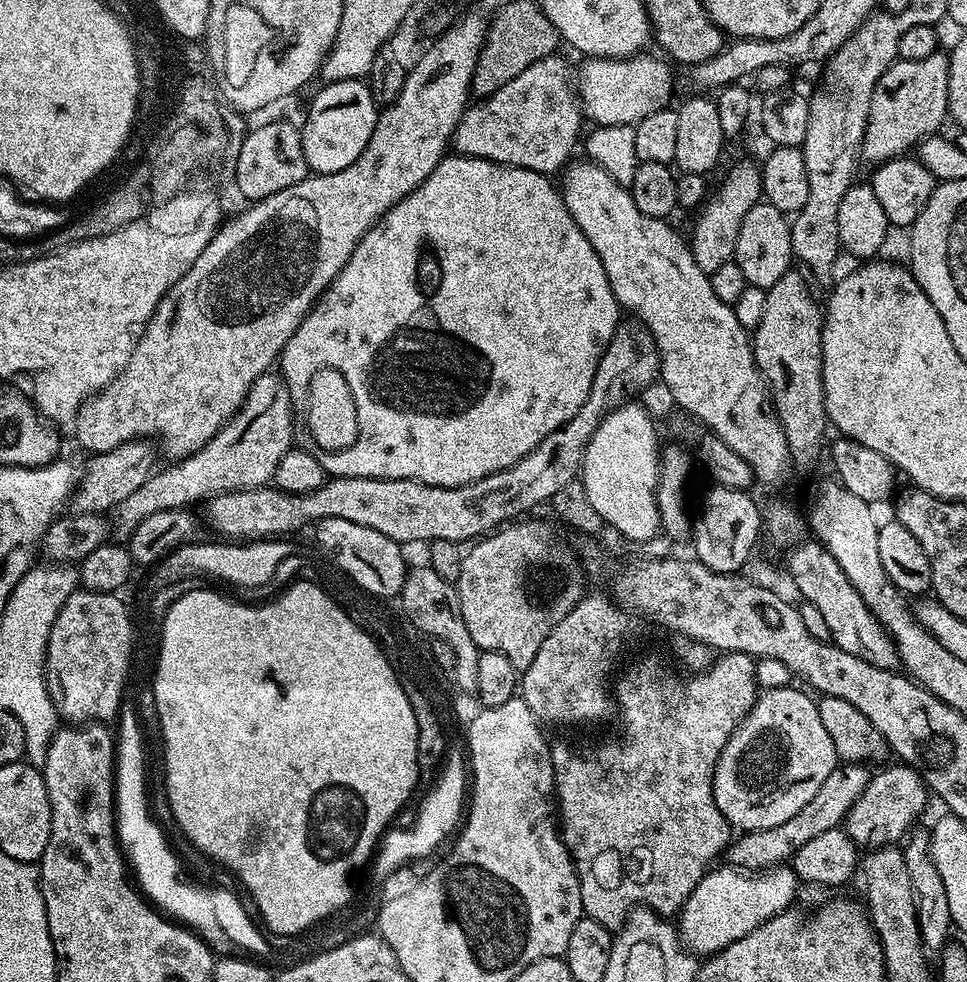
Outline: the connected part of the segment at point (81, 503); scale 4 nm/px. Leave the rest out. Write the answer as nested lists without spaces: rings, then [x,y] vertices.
[[[141,438],[127,440],[125,444],[109,452],[89,455],[88,465],[82,468],[82,475],[74,492],[75,507],[81,512],[111,513],[122,502],[122,498],[130,498],[130,494],[134,494],[134,490],[138,490],[138,486],[142,486],[142,482],[146,482],[152,475],[157,467],[156,452],[158,456],[157,445],[151,439]]]

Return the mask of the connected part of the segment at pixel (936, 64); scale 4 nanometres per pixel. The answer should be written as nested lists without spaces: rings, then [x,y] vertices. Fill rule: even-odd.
[[[937,50],[930,58],[921,60],[897,59],[878,78],[868,107],[868,125],[860,141],[860,155],[872,166],[905,155],[927,136],[939,133],[948,115],[948,56]]]

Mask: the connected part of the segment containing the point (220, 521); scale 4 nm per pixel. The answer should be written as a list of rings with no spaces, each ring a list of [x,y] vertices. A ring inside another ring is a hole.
[[[635,318],[621,319],[614,330],[614,338],[610,338],[610,346],[606,346],[606,354],[602,354],[602,362],[598,362],[598,370],[594,374],[594,382],[590,394],[586,398],[586,402],[582,402],[582,410],[578,410],[578,414],[574,414],[574,418],[570,418],[570,422],[566,422],[564,427],[554,430],[554,434],[550,434],[546,438],[542,438],[542,442],[538,442],[538,446],[534,446],[534,450],[530,454],[526,454],[514,466],[510,466],[506,470],[502,470],[498,474],[490,474],[486,478],[482,478],[478,482],[470,482],[466,486],[458,486],[457,488],[439,488],[438,486],[430,486],[423,484],[417,480],[379,480],[378,478],[346,478],[345,476],[334,476],[325,479],[323,486],[318,490],[310,490],[306,494],[293,494],[292,492],[281,492],[275,486],[265,486],[262,488],[247,488],[246,490],[238,490],[237,492],[223,492],[212,497],[207,501],[208,508],[208,524],[216,532],[221,532],[221,537],[231,538],[236,542],[259,542],[265,538],[284,538],[287,532],[296,532],[299,528],[304,528],[315,525],[317,522],[326,518],[346,518],[346,522],[358,522],[358,526],[370,526],[370,530],[378,530],[378,534],[386,534],[386,538],[399,542],[401,545],[408,546],[411,540],[424,540],[423,542],[431,542],[433,540],[455,540],[457,542],[475,541],[477,538],[483,538],[499,529],[501,526],[507,525],[509,522],[515,521],[517,518],[523,517],[531,508],[536,508],[539,504],[547,505],[554,498],[554,494],[558,494],[558,490],[562,490],[562,486],[566,486],[570,481],[577,479],[581,475],[582,465],[584,463],[584,452],[588,448],[590,438],[594,434],[594,430],[598,430],[598,426],[608,415],[611,414],[621,404],[625,403],[635,392],[640,392],[643,388],[648,388],[652,383],[657,383],[660,374],[660,351],[654,342],[654,338],[650,334],[650,330],[639,320]]]

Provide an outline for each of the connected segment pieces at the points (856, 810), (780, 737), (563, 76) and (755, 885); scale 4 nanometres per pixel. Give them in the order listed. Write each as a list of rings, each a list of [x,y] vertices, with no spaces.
[[[896,762],[893,768],[884,768],[877,776],[875,773],[869,779],[866,790],[862,790],[862,798],[858,798],[858,802],[854,802],[848,811],[846,830],[860,850],[895,845],[909,835],[913,827],[911,824],[923,814],[928,800],[930,801],[928,786],[919,772],[907,763]]]
[[[800,686],[769,688],[757,695],[750,714],[734,730],[716,763],[712,779],[712,793],[718,810],[732,825],[733,829],[744,832],[766,830],[770,826],[782,826],[794,818],[814,794],[818,794],[822,782],[826,782],[830,770],[834,770],[838,757],[826,726],[822,726],[822,714],[818,714],[818,703],[807,696],[809,693]]]
[[[553,54],[534,62],[534,66],[526,66],[526,70],[522,70],[514,82],[506,82],[506,86],[499,88],[493,96],[483,97],[473,103],[458,122],[450,144],[461,156],[477,156],[483,160],[492,160],[495,164],[529,168],[545,174],[559,173],[573,159],[572,151],[578,148],[581,139],[580,120],[582,109],[578,88],[574,83],[574,68],[560,54]]]
[[[739,866],[713,867],[704,873],[698,886],[686,898],[678,913],[678,931],[687,951],[700,958],[707,958],[726,946],[746,938],[750,930],[762,926],[779,912],[793,907],[798,881],[788,866],[776,866],[771,870],[745,870]]]

